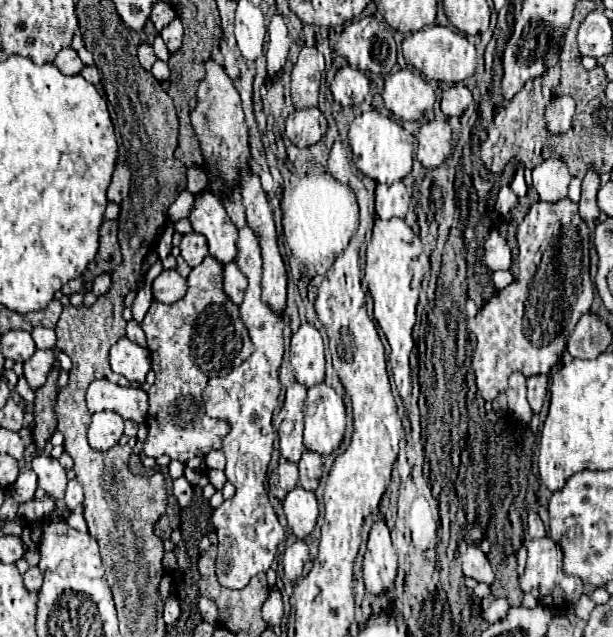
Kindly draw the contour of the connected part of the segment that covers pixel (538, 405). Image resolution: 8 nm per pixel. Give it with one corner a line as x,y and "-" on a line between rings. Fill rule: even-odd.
532,376
527,378
527,399
534,414
540,414
544,398
548,394
548,378
546,376

